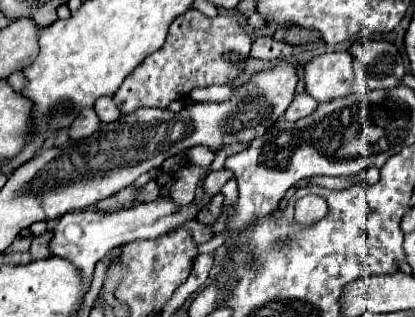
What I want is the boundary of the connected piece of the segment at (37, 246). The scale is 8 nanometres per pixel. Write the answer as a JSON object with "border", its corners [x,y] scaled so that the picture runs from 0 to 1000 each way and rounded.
{"border":[[[111,729],[106,741],[92,741],[92,748],[82,748],[82,760],[77,760],[77,779],[72,779],[77,823],[92,823],[92,817],[116,817],[116,811],[125,811],[125,798],[120,798],[120,785],[116,785],[120,748],[130,748],[130,741],[125,741],[125,729]]]}

